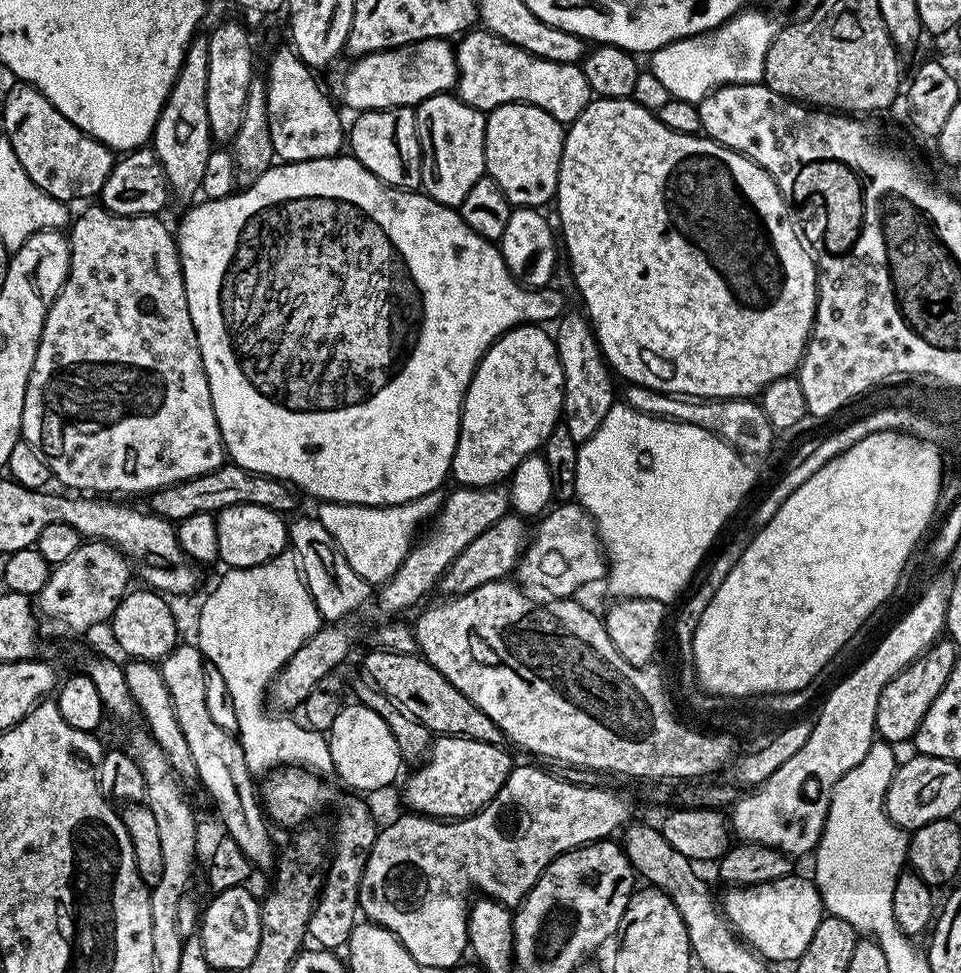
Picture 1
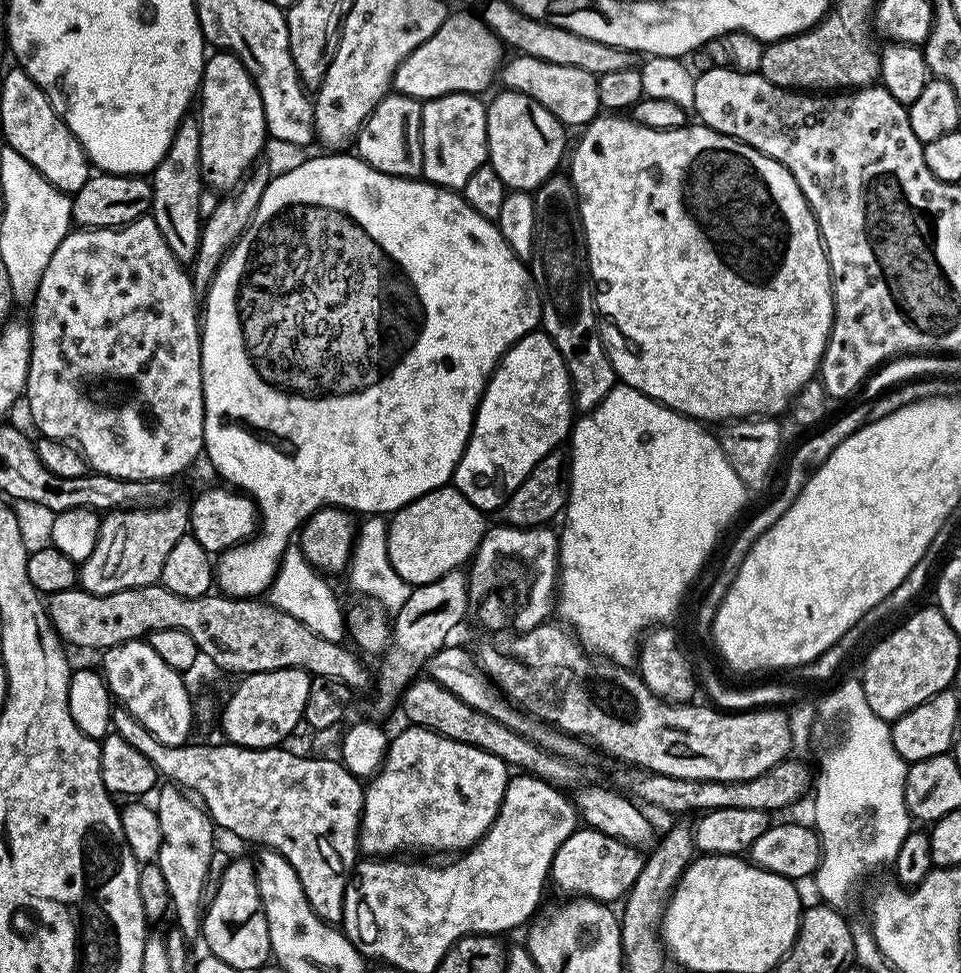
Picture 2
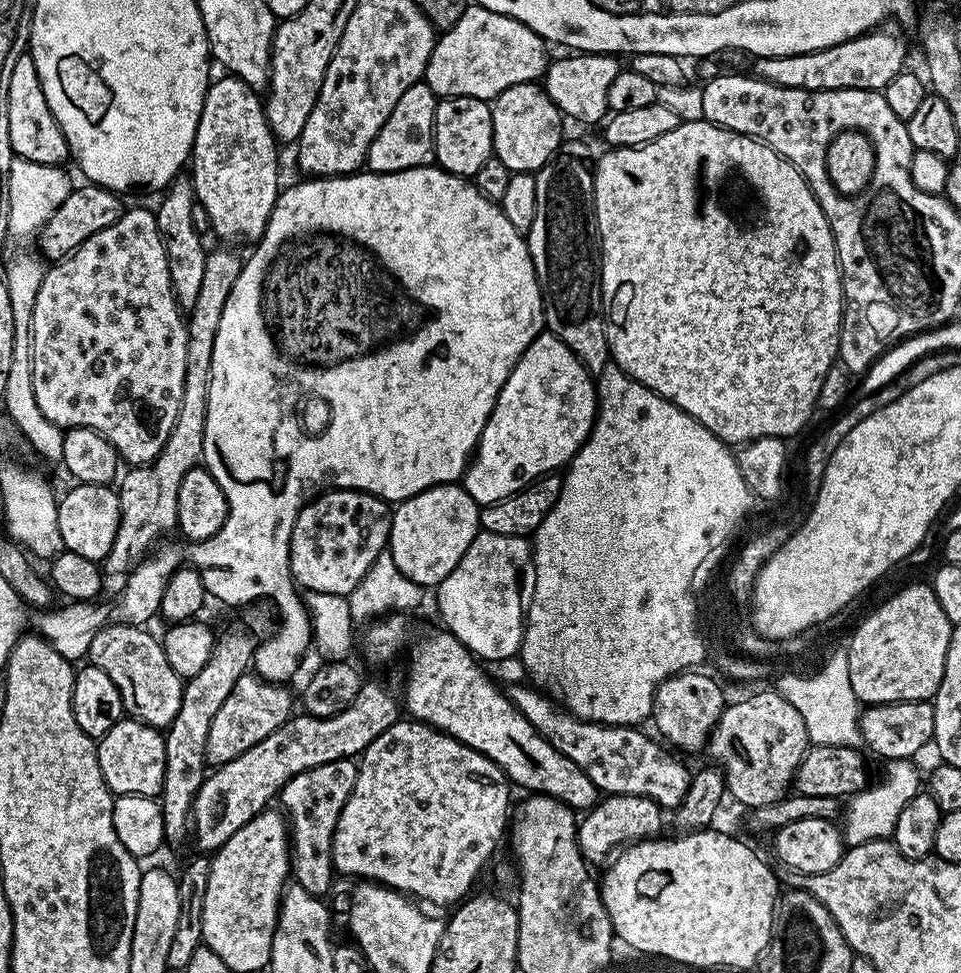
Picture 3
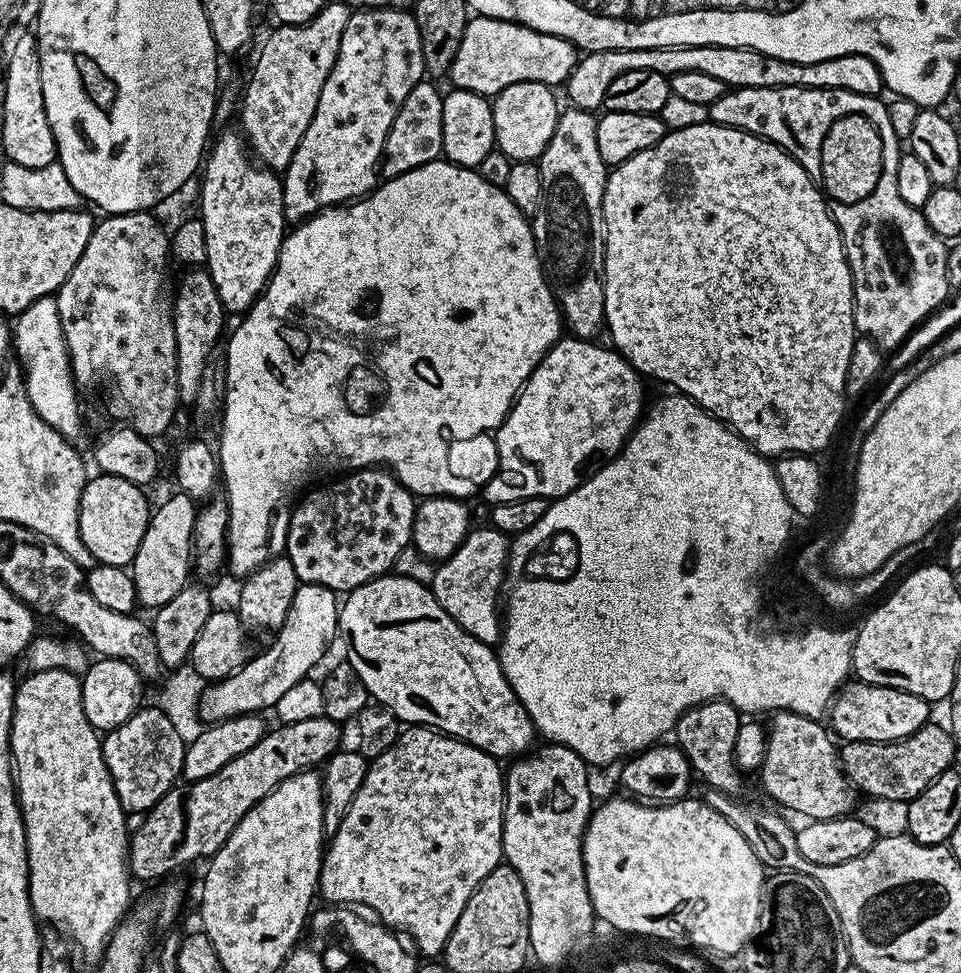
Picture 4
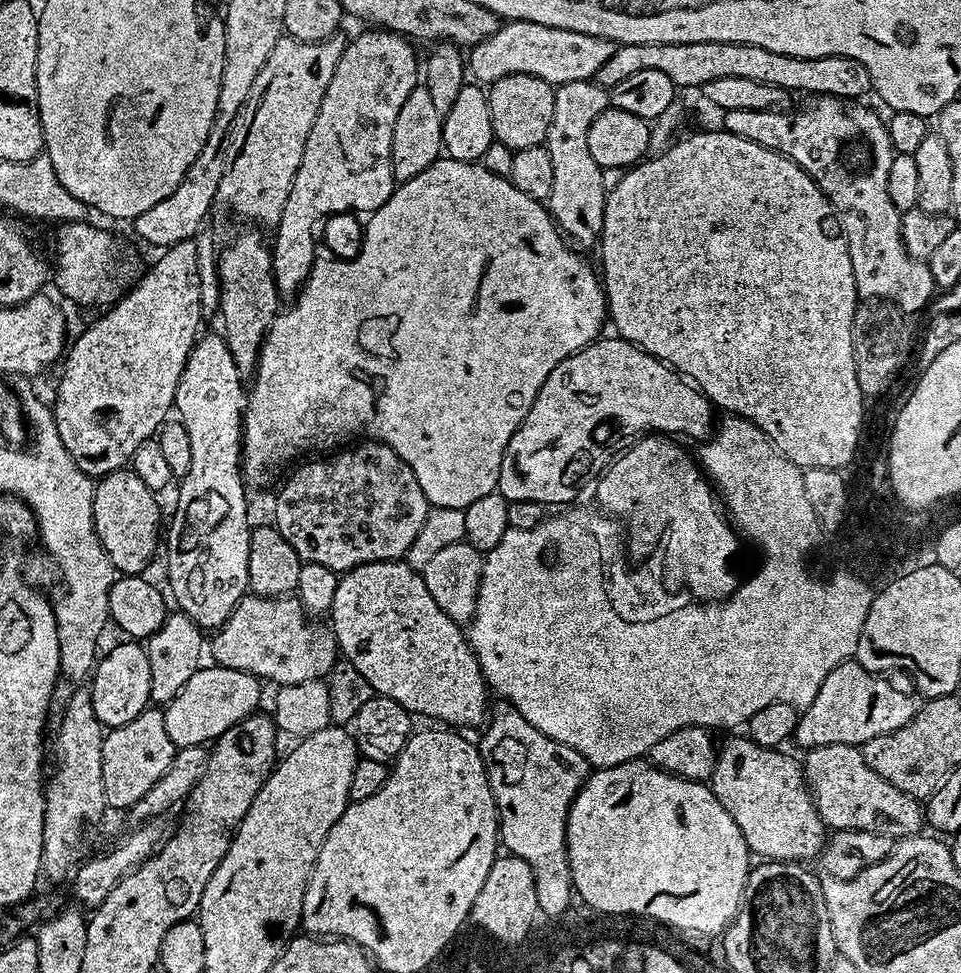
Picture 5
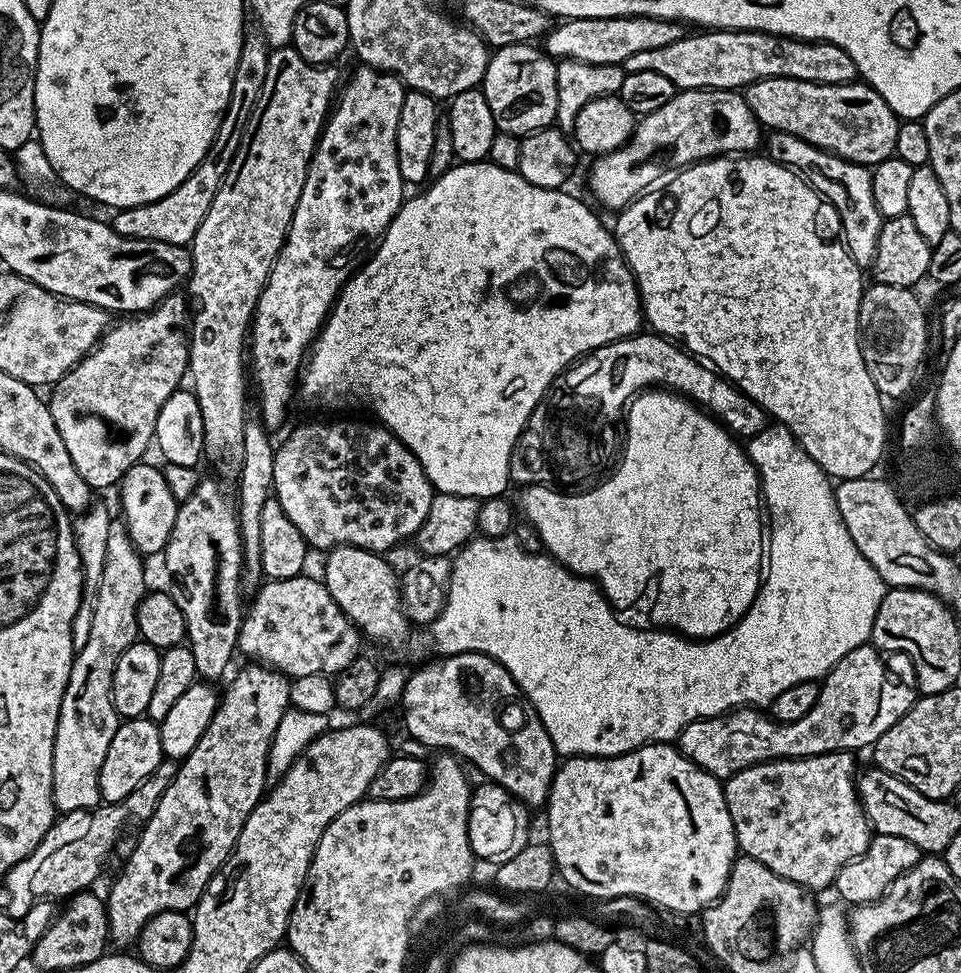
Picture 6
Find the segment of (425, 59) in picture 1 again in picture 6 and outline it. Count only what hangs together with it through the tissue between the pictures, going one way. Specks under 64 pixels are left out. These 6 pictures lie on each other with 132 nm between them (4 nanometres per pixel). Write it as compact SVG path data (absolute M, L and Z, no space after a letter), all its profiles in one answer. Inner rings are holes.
M619 16L609 20L578 18L557 23L549 31L546 37L546 51L549 56L560 60L623 66L626 58L634 58L634 54L642 54L642 50L659 50L662 46L670 46L670 42L678 42L685 35L685 25L674 20L659 20L645 16Z

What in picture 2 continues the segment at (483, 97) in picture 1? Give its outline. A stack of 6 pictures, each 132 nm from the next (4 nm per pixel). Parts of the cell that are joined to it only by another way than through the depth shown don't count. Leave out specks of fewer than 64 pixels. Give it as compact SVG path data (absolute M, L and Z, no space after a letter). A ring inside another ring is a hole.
M516 54L503 65L498 80L507 91L521 92L534 98L534 102L546 106L546 110L550 110L550 114L554 114L554 118L558 118L560 123L565 126L571 126L571 124L587 126L602 112L598 98L598 77L594 74L586 74L586 70L582 70L578 66L554 66L554 62L542 62L542 58L530 58Z

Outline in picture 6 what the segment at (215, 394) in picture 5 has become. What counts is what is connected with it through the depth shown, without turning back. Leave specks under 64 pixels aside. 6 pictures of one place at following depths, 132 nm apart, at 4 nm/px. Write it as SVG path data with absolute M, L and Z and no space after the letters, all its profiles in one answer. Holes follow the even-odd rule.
M216 478L201 479L194 494L180 504L174 518L174 530L170 530L168 545L164 548L162 559L170 575L176 579L176 588L171 589L172 597L186 618L187 643L194 654L196 675L201 681L216 682L228 668L232 655L237 655L240 642L240 624L244 621L245 609L240 608L242 593L242 573L244 571L244 552L240 548L240 522L237 509L228 501L226 493L220 489L221 481Z

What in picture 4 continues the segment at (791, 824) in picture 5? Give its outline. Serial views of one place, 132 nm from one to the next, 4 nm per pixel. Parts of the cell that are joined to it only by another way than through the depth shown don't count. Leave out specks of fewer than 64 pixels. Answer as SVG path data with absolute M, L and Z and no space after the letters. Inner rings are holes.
M708 700L680 715L674 729L674 740L686 758L692 763L692 771L705 780L709 789L727 794L736 794L743 786L745 777L736 763L734 737L738 735L742 714L733 706L731 700Z

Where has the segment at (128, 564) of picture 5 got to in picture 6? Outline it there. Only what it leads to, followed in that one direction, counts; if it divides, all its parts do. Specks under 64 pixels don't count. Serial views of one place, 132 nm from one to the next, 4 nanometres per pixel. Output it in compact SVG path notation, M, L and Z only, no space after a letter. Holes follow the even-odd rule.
M139 462L130 466L119 480L118 491L120 490L120 508L124 511L122 520L127 527L128 537L132 539L141 556L151 558L155 552L156 555L163 553L164 548L168 545L170 530L174 530L174 518L178 514L180 504L174 498L174 494L170 492L170 486L166 486L163 471L159 467L155 468L154 465L146 463Z

